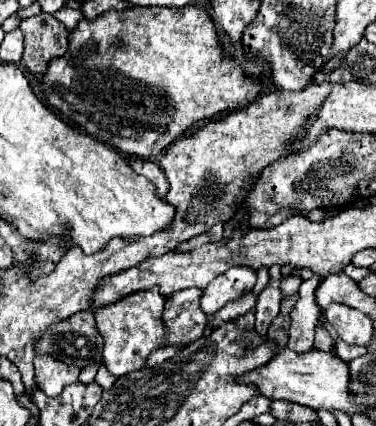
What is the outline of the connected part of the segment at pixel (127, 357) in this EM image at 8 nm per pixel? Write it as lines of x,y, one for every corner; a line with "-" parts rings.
144,290
144,292
134,292
126,296
124,300
104,306
102,310
94,312
96,328
104,338
102,362
114,376
140,370
146,358
150,356
150,352
162,346
162,338
164,338
162,310
164,310
164,298
160,296
160,292

